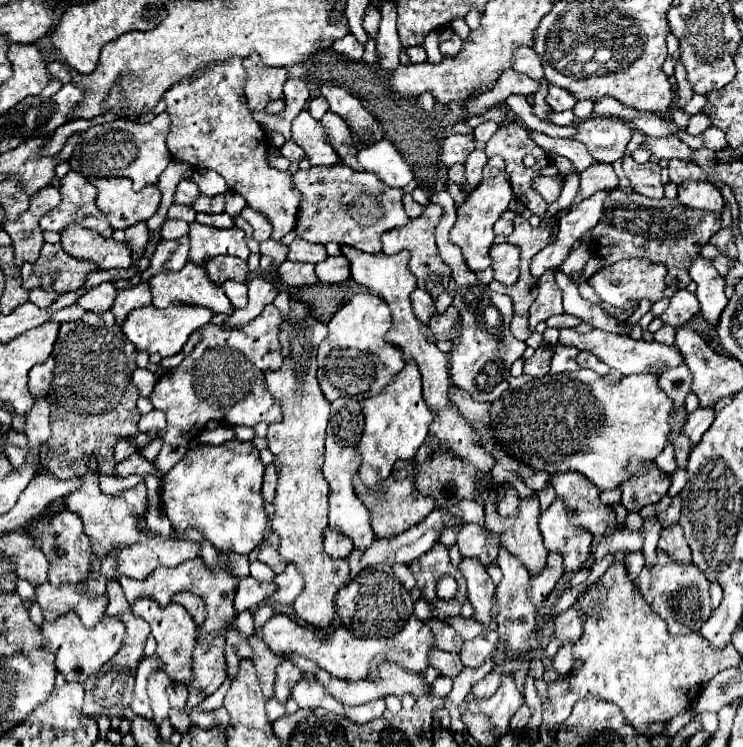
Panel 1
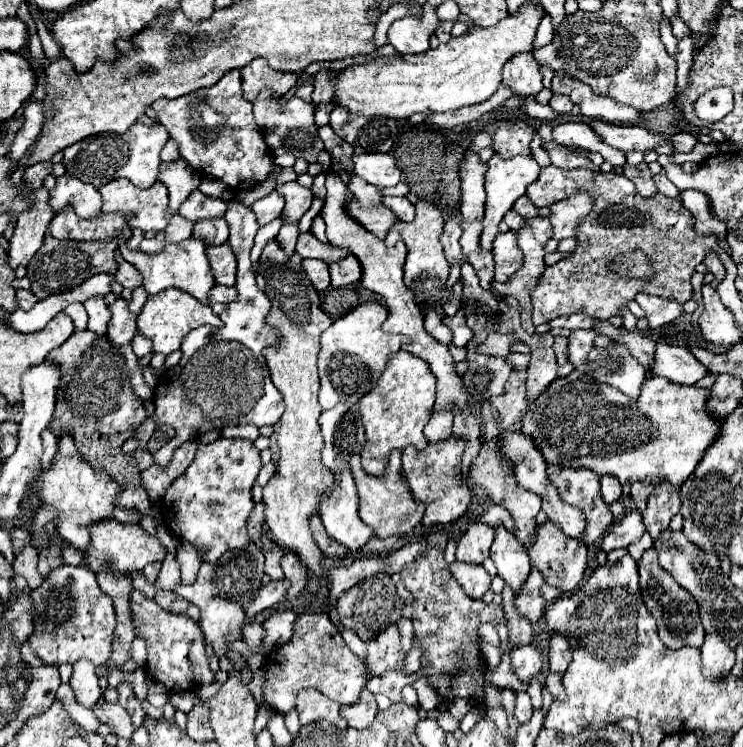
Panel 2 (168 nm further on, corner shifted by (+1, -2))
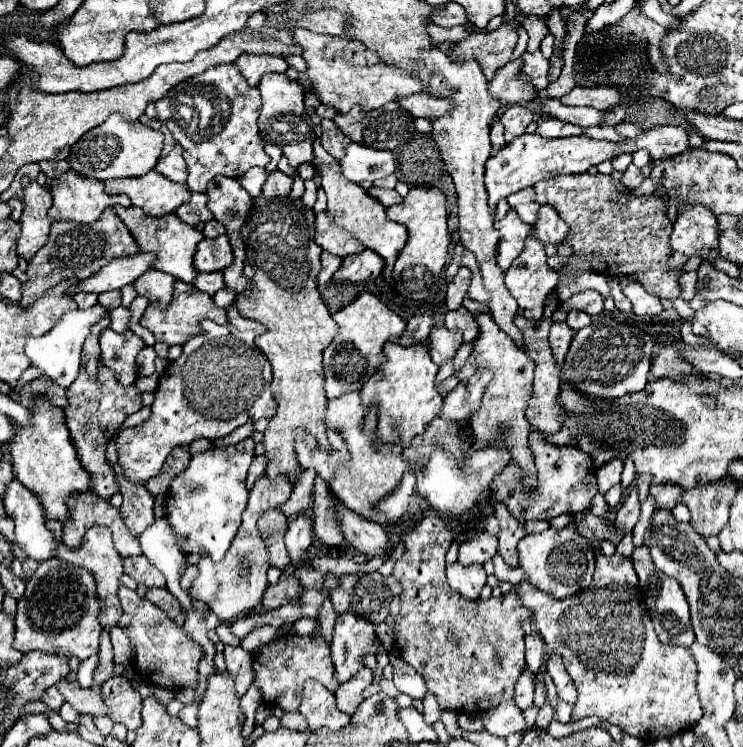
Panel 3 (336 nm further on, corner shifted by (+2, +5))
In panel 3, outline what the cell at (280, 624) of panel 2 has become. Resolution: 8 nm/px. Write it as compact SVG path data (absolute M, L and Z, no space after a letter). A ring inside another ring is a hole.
M299 618L295 624L293 624L293 632L305 636L305 634L311 634L311 630L317 628L317 620L313 618Z

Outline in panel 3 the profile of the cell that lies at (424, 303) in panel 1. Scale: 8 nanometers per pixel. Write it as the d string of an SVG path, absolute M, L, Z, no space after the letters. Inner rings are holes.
M437 324L431 328L427 336L427 350L435 364L443 364L445 360L453 358L457 348L461 346L463 338L457 330L447 330L447 326Z

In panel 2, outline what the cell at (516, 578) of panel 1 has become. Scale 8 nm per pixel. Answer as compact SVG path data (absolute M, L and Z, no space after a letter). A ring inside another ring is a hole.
M502 523L496 525L496 539L490 549L490 557L498 567L498 577L506 581L508 587L518 591L530 573L530 561L524 545L504 529Z

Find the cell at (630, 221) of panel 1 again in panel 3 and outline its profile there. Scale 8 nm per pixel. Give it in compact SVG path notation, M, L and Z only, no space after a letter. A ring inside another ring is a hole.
M569 174L553 176L535 186L539 204L553 204L569 224L563 244L571 246L567 266L559 272L559 284L575 280L583 272L601 272L609 278L635 276L639 284L657 298L679 298L681 276L687 256L671 250L671 220L663 212L667 196L635 196L611 174Z

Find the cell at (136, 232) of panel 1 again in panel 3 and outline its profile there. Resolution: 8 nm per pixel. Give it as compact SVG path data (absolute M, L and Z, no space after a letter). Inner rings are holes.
M147 272L147 274L141 274L139 280L133 282L133 286L137 294L145 296L149 302L159 302L165 308L173 294L173 282L175 278L171 278L171 274Z

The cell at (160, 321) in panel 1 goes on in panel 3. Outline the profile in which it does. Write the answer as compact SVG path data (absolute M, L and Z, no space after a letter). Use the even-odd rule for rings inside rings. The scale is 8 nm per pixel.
M177 280L175 282L175 294L171 298L171 306L167 306L167 310L159 310L159 306L155 306L155 302L151 302L147 306L143 318L141 318L141 326L151 330L153 336L157 338L157 342L165 342L165 344L173 346L173 344L183 344L193 334L199 334L199 322L205 318L209 318L217 324L227 324L225 310L217 308L209 294L199 292L195 286Z

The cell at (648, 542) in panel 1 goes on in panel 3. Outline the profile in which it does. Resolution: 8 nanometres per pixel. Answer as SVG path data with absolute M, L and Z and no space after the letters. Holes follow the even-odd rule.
M661 484L661 486L651 486L649 494L655 498L657 510L671 510L677 502L681 502L681 486L675 484Z

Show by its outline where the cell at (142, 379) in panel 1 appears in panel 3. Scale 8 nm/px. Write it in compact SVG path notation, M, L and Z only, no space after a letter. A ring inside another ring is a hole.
M111 328L103 330L101 338L101 360L107 368L117 374L121 386L129 386L137 378L135 358L145 348L145 342L133 332L113 332Z

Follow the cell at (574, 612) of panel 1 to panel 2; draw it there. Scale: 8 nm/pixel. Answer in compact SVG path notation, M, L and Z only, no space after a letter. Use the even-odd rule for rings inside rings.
M552 635L550 639L550 649L548 649L548 659L550 659L550 673L554 675L564 675L566 667L572 661L572 651L568 641L564 641L564 637L560 635Z

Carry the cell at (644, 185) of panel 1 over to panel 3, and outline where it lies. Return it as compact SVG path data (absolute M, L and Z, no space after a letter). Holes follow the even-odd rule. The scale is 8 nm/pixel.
M631 164L627 170L625 170L625 174L623 174L623 178L621 178L621 182L629 188L629 190L635 190L635 188L639 188L641 186L641 182L643 182L643 172L635 166L635 164Z

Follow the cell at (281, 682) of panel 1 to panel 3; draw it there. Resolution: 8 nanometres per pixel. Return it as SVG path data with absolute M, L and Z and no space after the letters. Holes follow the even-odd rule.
M321 628L313 636L297 636L297 634L283 634L281 638L269 642L253 656L253 670L255 670L255 686L261 690L265 702L273 706L281 706L284 712L296 711L301 704L303 684L309 678L319 680L325 688L335 692L339 688L339 680L335 678L333 662L329 644L321 636Z

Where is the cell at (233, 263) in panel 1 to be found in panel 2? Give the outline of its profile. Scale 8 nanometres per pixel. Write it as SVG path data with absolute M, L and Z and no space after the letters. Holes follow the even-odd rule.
M224 243L220 247L206 247L206 257L210 261L214 281L218 285L236 283L236 257L228 243Z

